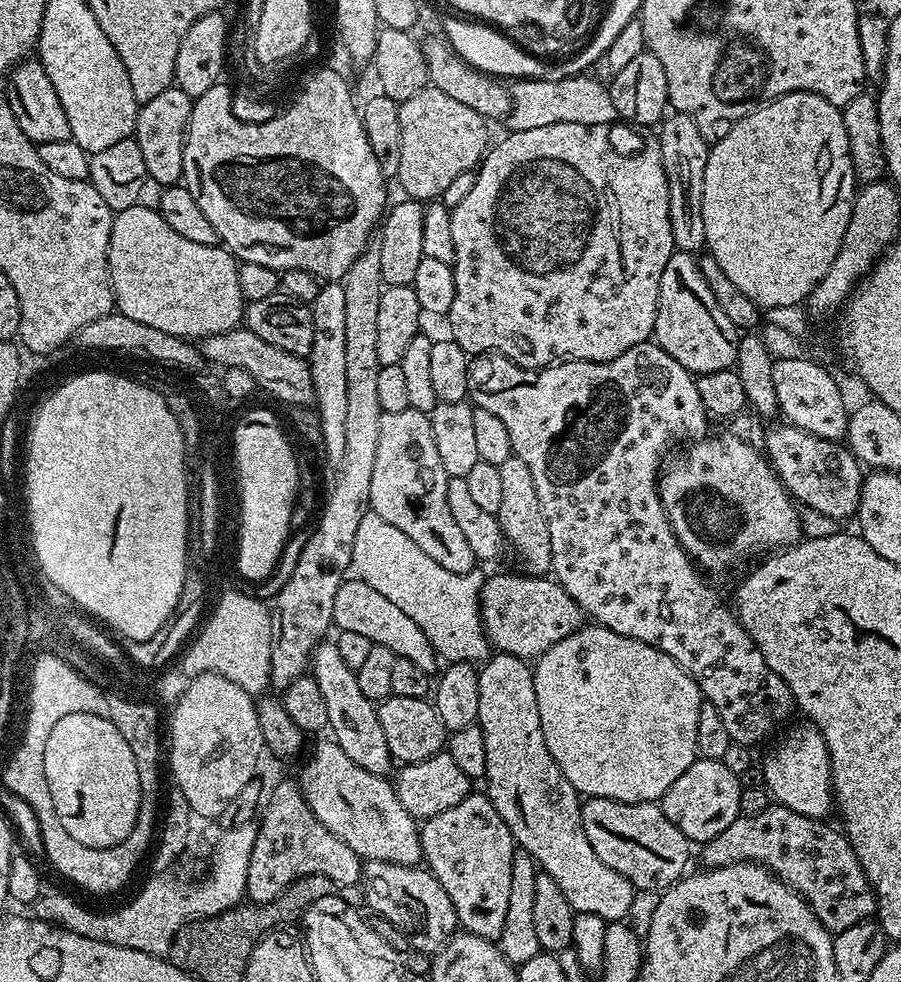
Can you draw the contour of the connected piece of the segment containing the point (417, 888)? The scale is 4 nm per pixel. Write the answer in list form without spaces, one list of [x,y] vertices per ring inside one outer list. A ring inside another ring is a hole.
[[[369,860],[362,868],[362,889],[368,904],[384,920],[389,920],[408,939],[412,948],[435,954],[444,941],[457,931],[458,921],[450,894],[442,890],[438,878],[427,867]]]

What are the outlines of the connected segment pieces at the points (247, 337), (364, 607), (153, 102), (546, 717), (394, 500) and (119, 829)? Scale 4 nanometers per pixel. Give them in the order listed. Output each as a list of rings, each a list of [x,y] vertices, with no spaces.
[[[237,326],[222,334],[205,337],[200,344],[201,355],[210,363],[220,368],[242,369],[254,378],[257,389],[269,392],[276,400],[287,406],[308,406],[313,403],[312,379],[305,357],[290,354],[271,346],[246,326]]]
[[[348,578],[340,585],[338,594],[334,594],[332,622],[339,631],[363,634],[364,637],[370,638],[372,644],[387,646],[396,657],[407,658],[423,672],[432,674],[437,671],[438,657],[432,648],[430,638],[426,638],[422,626],[418,626],[418,622],[414,622],[410,614],[394,606],[390,598],[378,594],[378,590],[374,590],[374,586],[370,586],[364,580]]]
[[[173,86],[162,90],[162,94],[158,94],[158,98],[150,98],[150,102],[139,105],[134,139],[142,150],[143,160],[146,161],[149,181],[156,183],[157,180],[160,186],[176,186],[181,183],[184,175],[182,170],[184,139],[188,133],[192,101],[193,97]]]
[[[581,626],[577,632],[570,634],[570,638],[562,638],[562,642],[550,646],[550,650],[546,650],[535,661],[532,677],[546,746],[554,762],[558,762],[562,774],[566,774],[566,778],[577,792],[585,797],[601,796],[622,802],[659,801],[660,797],[666,794],[666,790],[670,790],[670,786],[674,786],[674,782],[678,782],[678,778],[682,778],[682,774],[686,774],[688,767],[698,759],[696,739],[698,738],[698,710],[702,703],[700,688],[692,681],[692,677],[682,670],[682,666],[678,666],[678,662],[674,662],[654,646],[643,644],[634,638],[626,638],[603,626],[588,627]]]
[[[413,408],[398,410],[398,414],[380,413],[378,422],[378,451],[374,453],[374,474],[370,477],[370,508],[378,514],[378,518],[386,518],[390,526],[398,526],[410,542],[415,542],[429,558],[434,558],[438,566],[446,566],[446,570],[454,570],[454,574],[466,574],[477,567],[478,561],[474,550],[466,542],[462,530],[454,522],[450,514],[450,506],[446,503],[446,486],[448,475],[438,459],[438,449],[434,446],[434,430],[432,418],[427,412],[419,412]]]
[[[66,714],[50,730],[50,738],[46,738],[46,754],[44,755],[44,773],[46,786],[50,786],[50,798],[54,798],[54,810],[58,814],[58,822],[62,822],[62,830],[74,838],[82,846],[93,848],[95,844],[116,844],[128,828],[132,828],[132,816],[136,816],[136,776],[138,766],[134,766],[134,754],[130,754],[130,746],[126,746],[126,738],[118,734],[118,730],[109,722],[108,717],[95,717],[94,714]]]

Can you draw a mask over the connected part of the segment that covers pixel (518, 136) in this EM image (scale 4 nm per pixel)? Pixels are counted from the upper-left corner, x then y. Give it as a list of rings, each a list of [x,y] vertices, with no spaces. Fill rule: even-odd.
[[[558,122],[554,126],[538,126],[538,130],[522,130],[521,132],[509,131],[505,140],[500,140],[489,147],[482,163],[476,172],[476,181],[474,186],[470,186],[470,194],[466,194],[466,198],[462,198],[462,202],[458,202],[458,206],[451,209],[452,229],[454,230],[454,254],[456,255],[456,263],[452,265],[452,273],[454,274],[454,306],[450,306],[446,317],[446,323],[452,327],[450,332],[451,339],[458,342],[458,346],[462,346],[462,350],[469,354],[479,354],[482,352],[498,352],[501,356],[508,357],[509,360],[520,364],[523,368],[541,369],[549,367],[550,362],[564,360],[589,360],[590,362],[606,362],[618,358],[622,354],[626,354],[626,350],[630,350],[634,346],[645,343],[655,333],[656,330],[656,311],[658,310],[658,302],[660,301],[660,279],[662,278],[662,270],[666,268],[666,262],[670,262],[674,251],[672,242],[672,231],[670,230],[670,194],[668,193],[668,183],[666,182],[666,170],[662,166],[662,154],[660,153],[659,139],[652,138],[644,144],[638,156],[623,156],[620,152],[612,149],[612,144],[608,141],[609,129],[602,124],[594,126],[586,126],[578,122]],[[604,184],[605,192],[596,192],[596,188],[602,187]]]

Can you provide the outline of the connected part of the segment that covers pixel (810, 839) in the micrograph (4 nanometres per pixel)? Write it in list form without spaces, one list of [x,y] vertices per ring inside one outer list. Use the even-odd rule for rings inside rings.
[[[773,803],[762,814],[742,816],[730,822],[718,838],[707,841],[704,868],[721,868],[727,864],[763,864],[779,880],[795,888],[814,910],[818,922],[837,934],[860,921],[876,916],[876,896],[870,882],[839,827],[831,828],[824,820],[798,814],[786,806]]]

